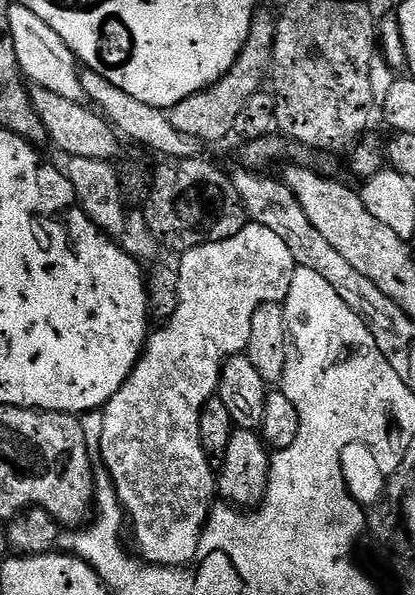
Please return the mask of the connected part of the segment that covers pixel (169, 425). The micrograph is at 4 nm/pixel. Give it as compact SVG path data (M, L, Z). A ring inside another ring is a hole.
M254 222L247 223L240 232L233 234L233 238L225 238L221 242L209 242L205 246L197 246L193 250L182 253L178 260L179 305L177 306L177 314L173 314L173 318L160 327L163 328L160 332L152 331L148 335L147 347L144 348L143 355L140 356L137 366L133 366L133 370L129 374L129 378L121 386L121 390L117 390L117 394L113 394L113 398L101 412L104 426L101 428L99 460L113 483L115 483L116 494L118 494L119 500L123 504L126 519L129 521L129 536L131 532L132 538L135 539L135 548L139 551L136 552L138 559L145 564L154 564L161 568L182 568L194 561L201 542L203 527L207 524L207 518L211 515L211 509L217 500L216 473L213 471L213 466L211 470L212 461L207 453L204 452L201 446L201 438L199 437L201 406L205 406L207 399L218 393L219 375L223 369L223 363L230 356L246 353L247 343L249 342L249 326L253 326L253 314L256 310L262 304L283 304L286 301L289 294L289 286L293 286L293 274L297 267L289 246L285 246L285 242L281 242L281 238L277 238L277 234L273 234L273 230Z

